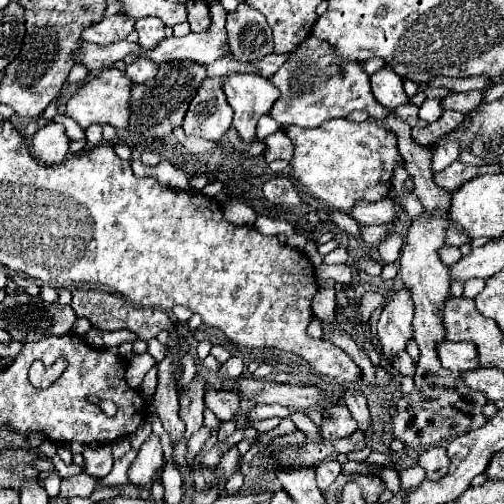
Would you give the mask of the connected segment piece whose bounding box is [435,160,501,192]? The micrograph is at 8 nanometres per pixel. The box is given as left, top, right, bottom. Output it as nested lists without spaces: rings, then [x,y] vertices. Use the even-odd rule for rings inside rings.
[[[457,160],[451,166],[447,166],[443,172],[435,174],[435,182],[437,182],[437,186],[441,186],[445,190],[455,192],[459,186],[463,186],[463,182],[469,182],[469,180],[473,180],[477,176],[483,176],[483,174],[499,174],[499,172],[501,172],[499,164],[467,166],[461,160]]]

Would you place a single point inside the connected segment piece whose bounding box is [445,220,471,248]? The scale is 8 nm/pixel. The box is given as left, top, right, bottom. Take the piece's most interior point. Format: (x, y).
(453, 236)

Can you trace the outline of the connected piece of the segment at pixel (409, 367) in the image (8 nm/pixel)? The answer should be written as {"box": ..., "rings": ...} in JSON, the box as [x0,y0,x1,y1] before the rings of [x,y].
{"box":[395,350,415,376],"rings":[[[403,350],[403,354],[399,354],[399,358],[395,358],[397,360],[397,370],[399,370],[399,374],[403,374],[403,376],[407,376],[407,374],[413,374],[413,370],[415,370],[415,364],[411,362],[411,356]]]}

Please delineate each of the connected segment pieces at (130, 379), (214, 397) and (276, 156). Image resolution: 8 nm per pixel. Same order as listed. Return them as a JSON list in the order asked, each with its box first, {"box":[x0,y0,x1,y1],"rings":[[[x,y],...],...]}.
[{"box":[127,354,155,388],"rings":[[[141,354],[141,356],[133,356],[129,360],[129,368],[127,368],[127,384],[131,388],[139,388],[143,376],[155,366],[155,360],[151,354]]]},{"box":[205,390,243,420],"rings":[[[207,390],[205,394],[205,404],[207,408],[219,418],[219,420],[233,420],[237,412],[243,412],[239,408],[239,394],[237,392],[217,392],[217,390]]]},{"box":[263,130,293,162],"rings":[[[277,130],[269,138],[265,138],[263,158],[265,158],[265,162],[273,162],[273,160],[287,160],[289,162],[293,158],[293,142],[287,136],[287,132]]]}]

